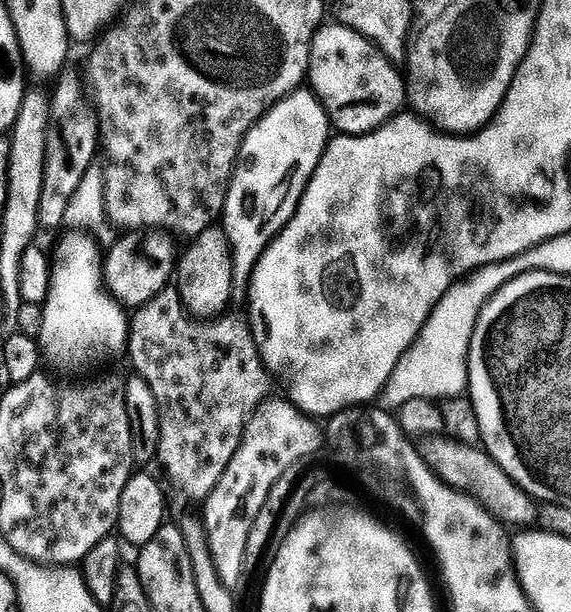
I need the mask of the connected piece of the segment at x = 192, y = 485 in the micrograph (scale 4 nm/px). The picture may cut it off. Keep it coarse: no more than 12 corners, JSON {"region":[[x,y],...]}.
{"region":[[167,285],[129,316],[157,462],[205,501],[272,376]]}

